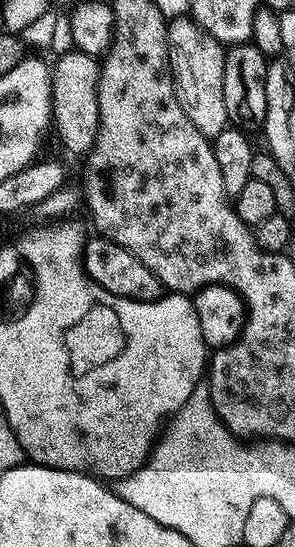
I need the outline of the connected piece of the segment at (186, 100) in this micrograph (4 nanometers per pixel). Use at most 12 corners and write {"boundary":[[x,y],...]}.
{"boundary":[[188,17],[169,22],[177,100],[213,139],[229,124],[225,48]]}

